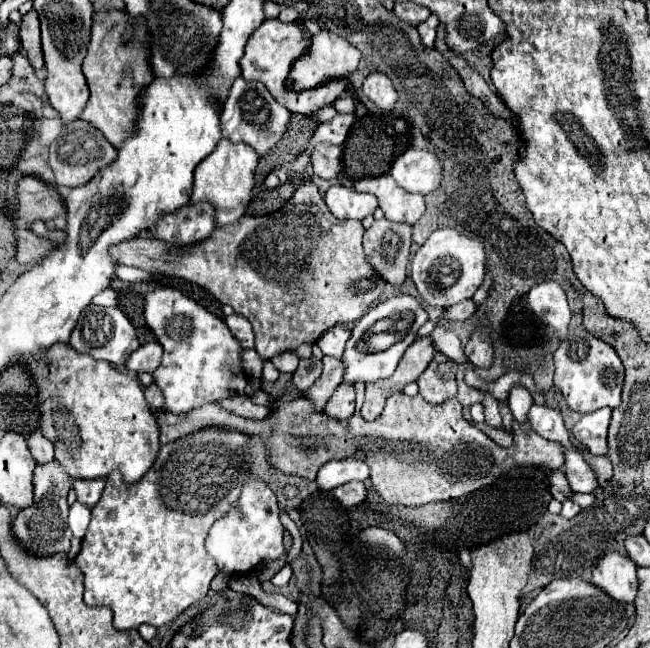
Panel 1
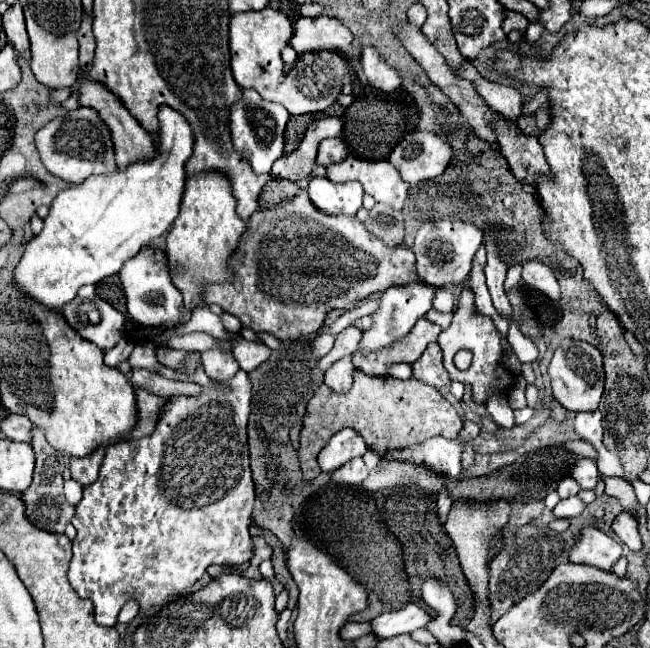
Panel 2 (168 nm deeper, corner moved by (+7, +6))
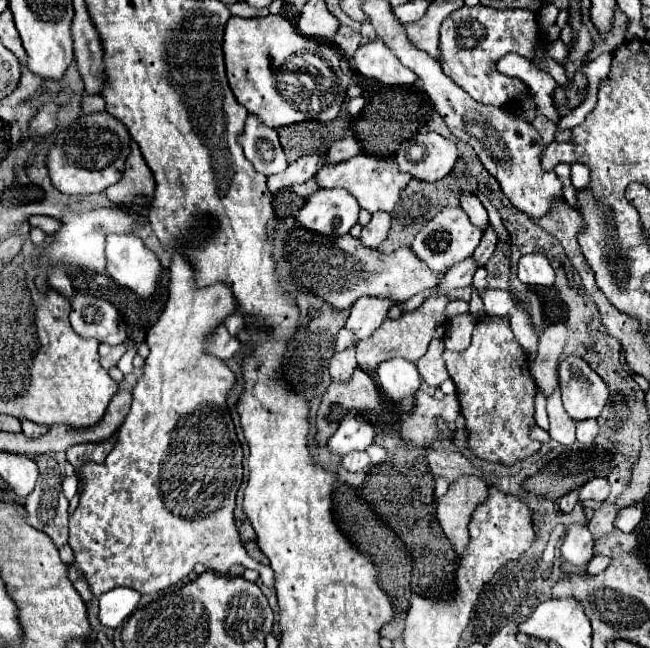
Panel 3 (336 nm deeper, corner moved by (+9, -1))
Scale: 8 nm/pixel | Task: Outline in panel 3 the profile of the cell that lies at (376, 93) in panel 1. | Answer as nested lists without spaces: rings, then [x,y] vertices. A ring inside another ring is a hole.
[[[381,39],[361,45],[355,51],[353,59],[361,75],[377,79],[385,85],[413,85],[417,81],[417,75],[411,69],[403,67],[401,61]]]

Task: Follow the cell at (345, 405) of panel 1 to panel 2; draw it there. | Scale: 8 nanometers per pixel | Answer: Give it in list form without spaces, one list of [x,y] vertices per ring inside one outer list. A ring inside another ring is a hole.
[[[351,356],[341,358],[339,362],[335,362],[327,372],[325,372],[325,384],[335,392],[335,394],[343,394],[351,390],[351,374],[353,374],[353,364],[351,364]]]

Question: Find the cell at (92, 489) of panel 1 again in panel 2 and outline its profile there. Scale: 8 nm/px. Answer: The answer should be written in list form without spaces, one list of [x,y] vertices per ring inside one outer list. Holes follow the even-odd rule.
[[[99,448],[95,450],[95,454],[85,458],[71,458],[71,478],[83,486],[93,484],[99,476],[103,456],[105,456],[105,448]]]

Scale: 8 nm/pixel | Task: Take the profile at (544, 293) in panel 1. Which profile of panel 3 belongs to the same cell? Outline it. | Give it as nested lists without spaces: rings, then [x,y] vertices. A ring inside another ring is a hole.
[[[531,253],[523,255],[517,263],[517,277],[525,285],[541,285],[541,287],[551,287],[555,281],[555,271],[549,265],[549,261],[543,255]]]

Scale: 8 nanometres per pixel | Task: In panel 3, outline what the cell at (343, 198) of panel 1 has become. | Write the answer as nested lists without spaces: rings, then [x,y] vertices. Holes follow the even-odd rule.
[[[317,189],[295,215],[295,227],[341,237],[357,223],[359,205],[345,189]]]

